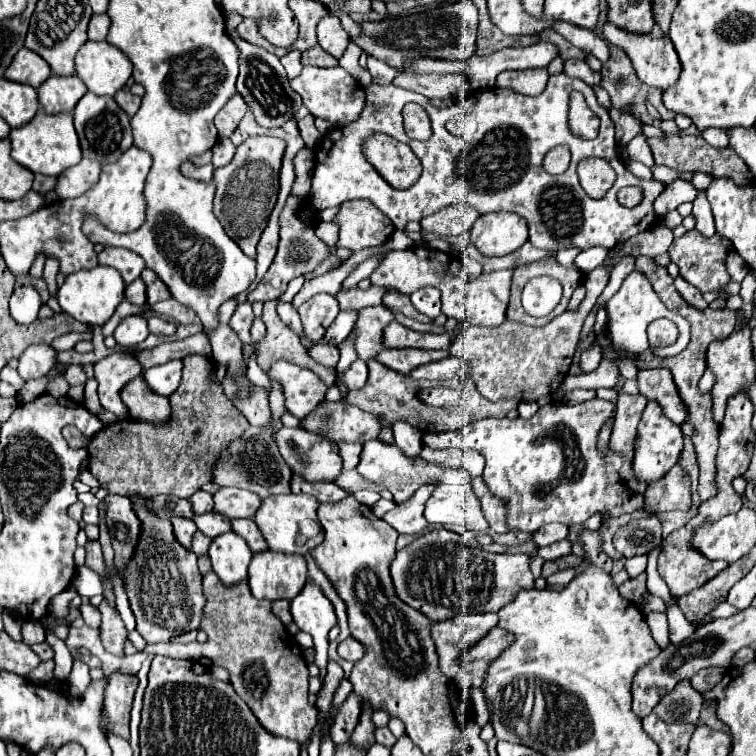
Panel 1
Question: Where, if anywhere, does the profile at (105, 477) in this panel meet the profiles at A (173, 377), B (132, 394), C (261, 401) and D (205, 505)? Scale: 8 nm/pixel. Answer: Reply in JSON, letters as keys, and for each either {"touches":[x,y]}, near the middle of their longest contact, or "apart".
{"A":{"touches":[180,381]},"B":{"touches":[155,424]},"C":{"touches":[241,412]},"D":{"touches":[194,493]}}

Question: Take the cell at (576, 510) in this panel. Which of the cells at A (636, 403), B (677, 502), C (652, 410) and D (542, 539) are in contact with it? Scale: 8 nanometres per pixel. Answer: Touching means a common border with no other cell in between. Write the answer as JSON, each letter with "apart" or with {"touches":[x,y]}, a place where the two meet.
{"A":{"touches":[619,454]},"B":{"touches":[644,496]},"C":{"touches":[634,473]},"D":{"touches":[549,524]}}

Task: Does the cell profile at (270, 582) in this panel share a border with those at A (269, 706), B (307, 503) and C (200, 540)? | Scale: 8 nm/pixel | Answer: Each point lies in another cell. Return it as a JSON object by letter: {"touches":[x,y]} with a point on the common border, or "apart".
{"A":{"touches":[254,595]},"B":{"touches":[285,552]},"C":"apart"}

